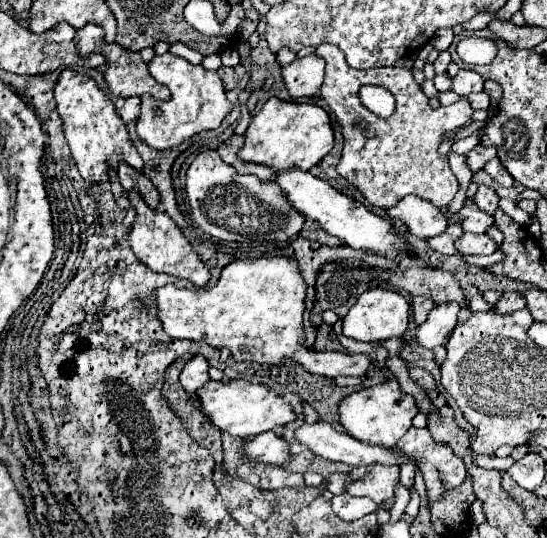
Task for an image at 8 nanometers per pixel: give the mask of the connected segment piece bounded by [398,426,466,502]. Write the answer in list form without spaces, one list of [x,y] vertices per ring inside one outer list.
[[[410,428],[400,444],[402,452],[420,460],[420,470],[426,480],[428,500],[442,498],[446,488],[460,486],[466,478],[466,464],[452,452],[450,446],[434,442],[428,428]]]

